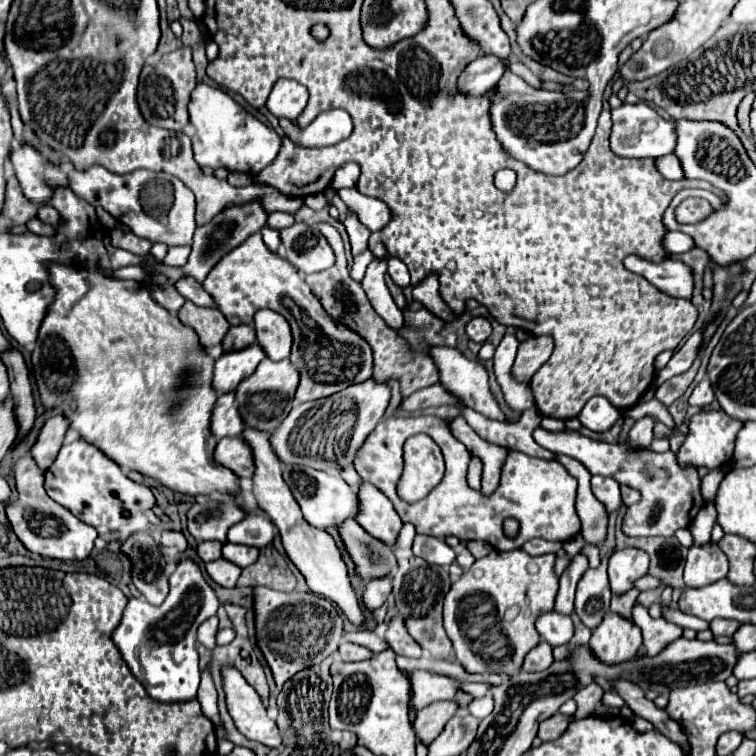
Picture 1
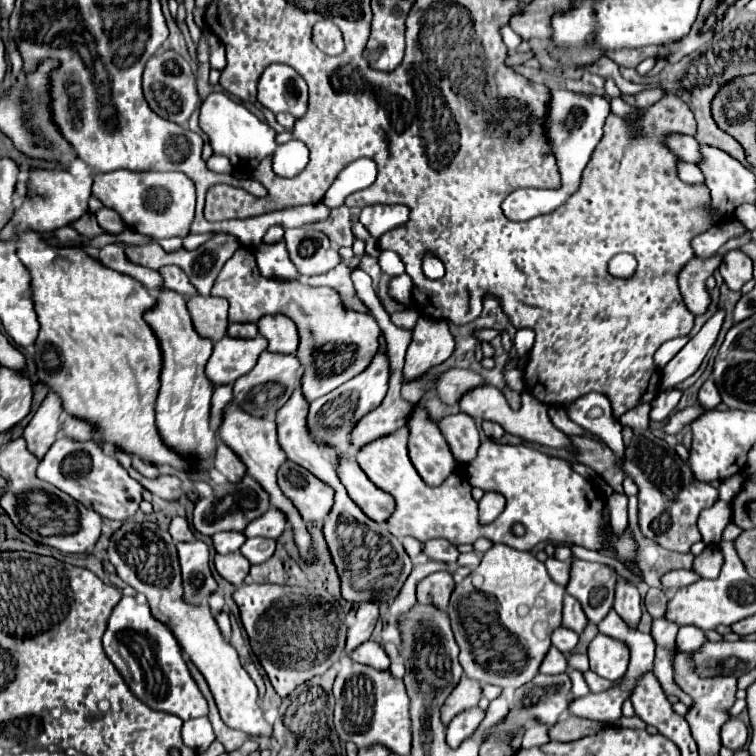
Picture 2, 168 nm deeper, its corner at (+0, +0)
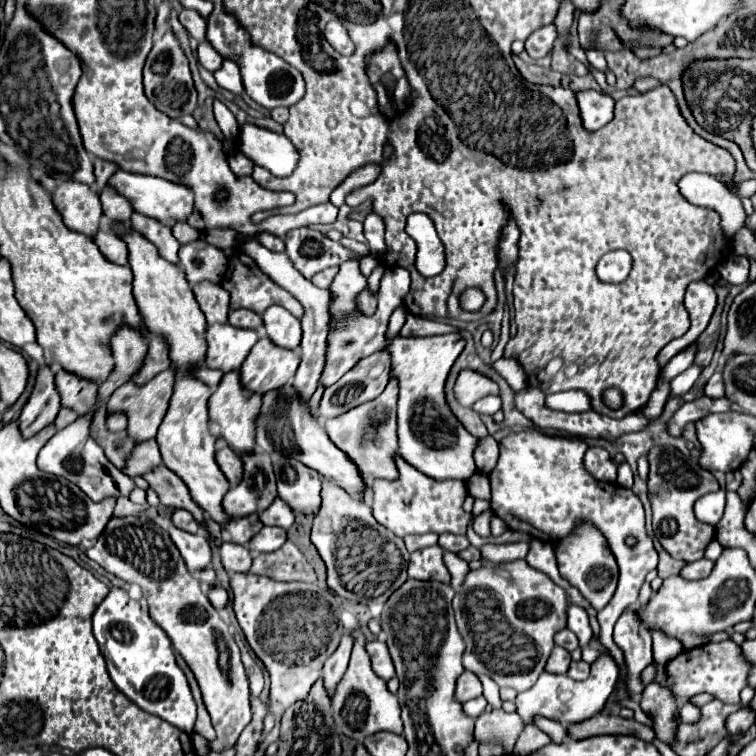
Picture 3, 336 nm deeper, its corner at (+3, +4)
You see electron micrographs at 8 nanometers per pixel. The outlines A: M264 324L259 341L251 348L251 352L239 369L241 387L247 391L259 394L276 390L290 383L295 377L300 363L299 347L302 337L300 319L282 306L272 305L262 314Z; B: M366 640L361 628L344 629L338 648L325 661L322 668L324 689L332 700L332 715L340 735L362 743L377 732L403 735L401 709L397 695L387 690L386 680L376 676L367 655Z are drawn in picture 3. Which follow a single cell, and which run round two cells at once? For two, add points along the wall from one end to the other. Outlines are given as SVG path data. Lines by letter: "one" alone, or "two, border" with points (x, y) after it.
A: two, border (263, 331), (277, 345), (298, 352)
B: two, border (355, 628), (352, 633), (354, 642), (351, 645), (348, 664), (331, 697)

